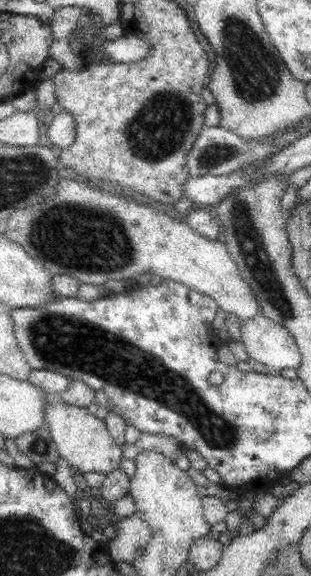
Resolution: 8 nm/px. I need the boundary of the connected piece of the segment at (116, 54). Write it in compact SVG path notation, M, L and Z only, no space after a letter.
M134 34L122 35L102 46L103 55L116 63L132 63L147 56L147 43Z

